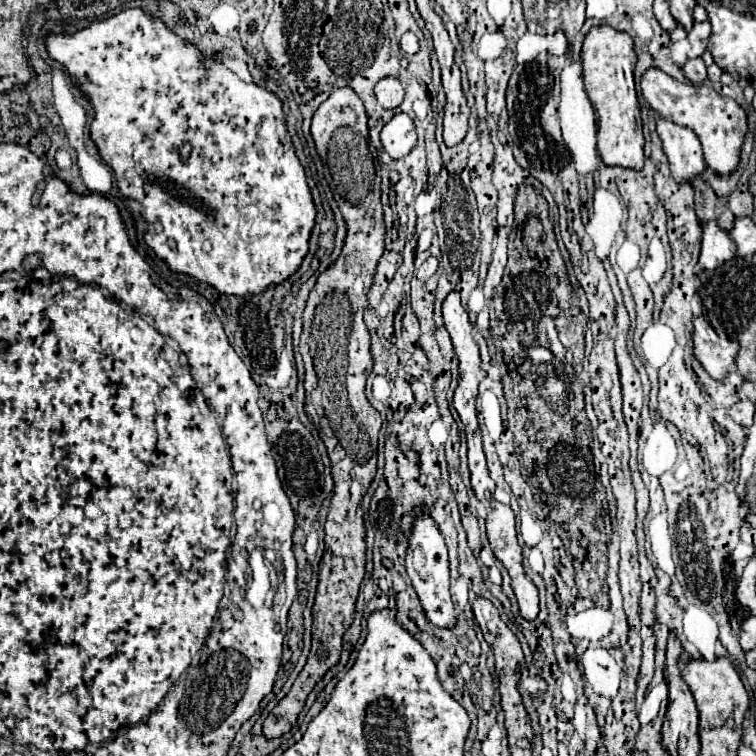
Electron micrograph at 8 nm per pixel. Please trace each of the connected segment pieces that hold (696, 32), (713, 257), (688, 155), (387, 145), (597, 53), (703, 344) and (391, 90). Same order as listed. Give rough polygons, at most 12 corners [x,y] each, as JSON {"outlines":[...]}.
{"outlines":[[[696,22],[688,32],[688,58],[700,58],[710,40],[710,24]],[[716,222],[702,226],[700,270],[714,270],[736,254],[736,244]],[[658,118],[656,132],[676,182],[706,168],[700,140]],[[396,114],[380,132],[384,150],[404,158],[416,144],[408,114]],[[594,26],[582,80],[606,166],[642,170],[634,42]],[[694,316],[694,358],[712,378],[724,380],[738,342],[722,340]],[[382,78],[376,84],[380,106],[398,108],[404,88],[398,78]]]}

